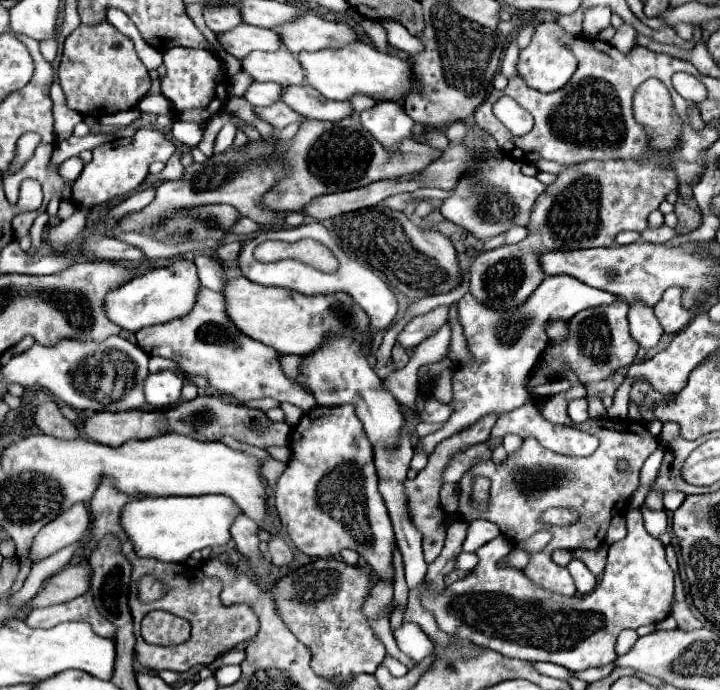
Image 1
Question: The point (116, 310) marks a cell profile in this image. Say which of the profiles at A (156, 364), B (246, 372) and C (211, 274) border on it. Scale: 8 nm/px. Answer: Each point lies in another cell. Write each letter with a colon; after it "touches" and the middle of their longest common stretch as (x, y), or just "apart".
A: apart
B: touches (173, 318)
C: touches (196, 271)

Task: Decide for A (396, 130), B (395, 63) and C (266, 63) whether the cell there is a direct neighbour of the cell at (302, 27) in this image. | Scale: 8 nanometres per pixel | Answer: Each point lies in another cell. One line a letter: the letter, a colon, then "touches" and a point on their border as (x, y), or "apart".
A: apart
B: touches (328, 47)
C: touches (289, 51)

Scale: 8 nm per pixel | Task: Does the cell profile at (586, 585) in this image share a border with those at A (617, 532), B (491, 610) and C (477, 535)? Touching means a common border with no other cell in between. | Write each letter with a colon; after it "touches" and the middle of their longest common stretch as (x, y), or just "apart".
A: apart
B: touches (593, 589)
C: apart

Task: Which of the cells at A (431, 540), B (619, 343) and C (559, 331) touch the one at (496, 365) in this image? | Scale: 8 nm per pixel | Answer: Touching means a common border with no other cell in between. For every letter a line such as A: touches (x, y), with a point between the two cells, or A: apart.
A: touches (462, 430)
B: touches (595, 306)
C: touches (547, 325)

